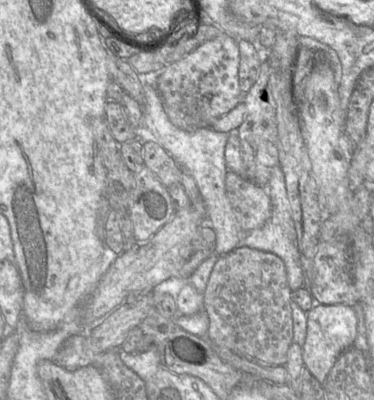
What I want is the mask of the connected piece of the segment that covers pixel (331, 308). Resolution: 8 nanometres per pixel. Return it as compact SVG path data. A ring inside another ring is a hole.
M316 303L307 313L307 335L302 346L305 368L323 384L339 355L353 346L357 336L357 316L353 307L344 304Z

